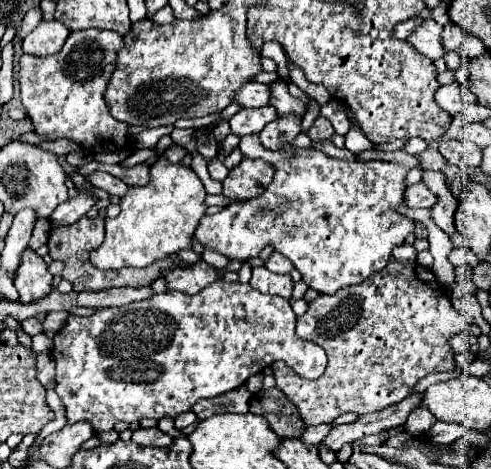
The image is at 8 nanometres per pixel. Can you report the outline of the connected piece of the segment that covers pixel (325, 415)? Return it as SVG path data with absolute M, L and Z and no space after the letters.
M392 257L386 269L374 273L374 277L368 277L360 285L350 285L350 289L340 289L334 295L318 295L308 303L308 311L296 319L296 335L320 345L328 355L328 365L320 379L302 379L280 361L272 363L272 375L276 379L276 387L298 407L298 413L306 425L330 423L348 411L356 415L374 413L406 399L414 383L422 377L440 371L454 371L454 349L450 347L448 339L464 331L470 321L472 317L460 315L452 307L444 287L436 281L430 269L422 267L418 261L402 263Z

